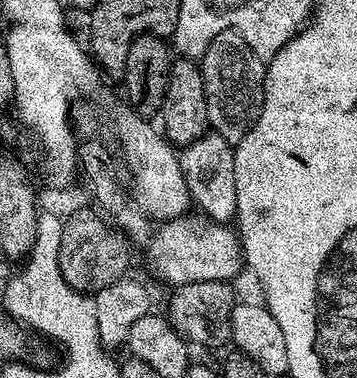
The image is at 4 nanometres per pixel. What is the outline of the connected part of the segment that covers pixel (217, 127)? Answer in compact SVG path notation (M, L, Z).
M224 31L213 38L211 45L207 45L199 62L203 73L203 89L207 93L209 126L228 143L236 145L243 141L263 109L266 60L255 54L240 33Z

